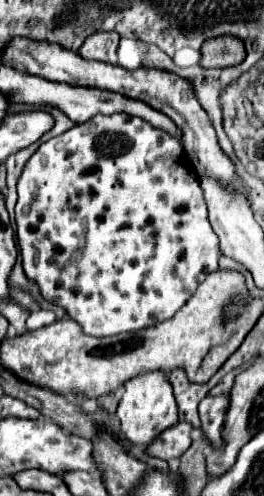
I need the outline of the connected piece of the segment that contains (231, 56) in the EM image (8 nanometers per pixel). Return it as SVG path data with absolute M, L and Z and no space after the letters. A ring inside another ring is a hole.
M217 36L205 40L205 44L201 46L199 64L203 68L227 68L227 66L237 66L243 60L245 60L243 42L233 36Z

